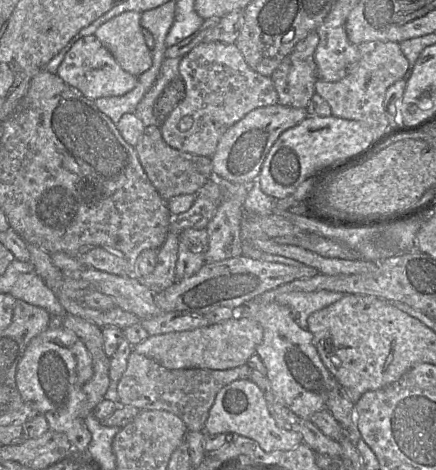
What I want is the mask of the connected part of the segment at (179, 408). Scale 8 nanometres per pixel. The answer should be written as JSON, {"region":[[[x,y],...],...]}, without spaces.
{"region":[[[132,350],[125,372],[117,383],[118,403],[121,406],[133,406],[142,410],[164,410],[178,416],[185,424],[187,431],[203,432],[209,411],[217,393],[226,385],[236,380],[248,379],[251,369],[247,364],[226,369],[167,369],[153,359]]]}

